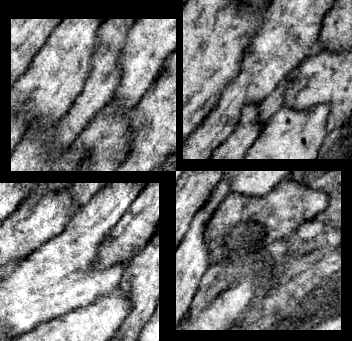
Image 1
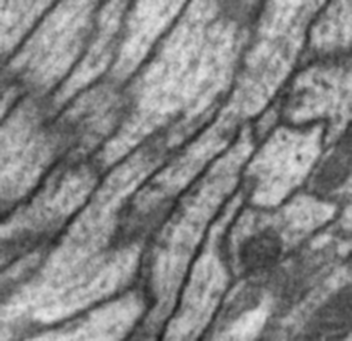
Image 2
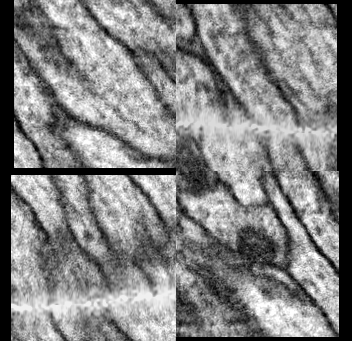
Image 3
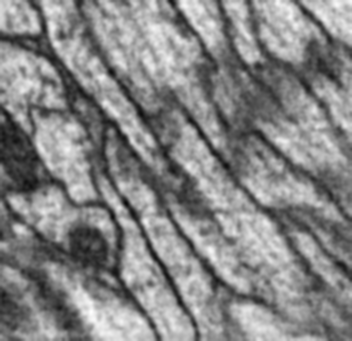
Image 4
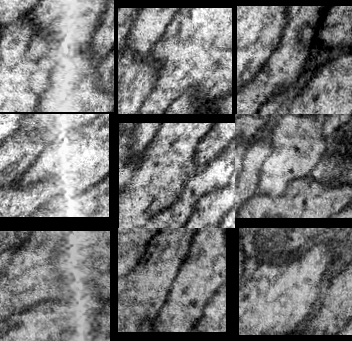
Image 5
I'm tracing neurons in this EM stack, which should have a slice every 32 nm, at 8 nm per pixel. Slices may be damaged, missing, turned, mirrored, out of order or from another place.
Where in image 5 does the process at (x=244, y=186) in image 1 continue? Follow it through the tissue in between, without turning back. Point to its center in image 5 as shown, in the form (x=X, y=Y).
(x=297, y=142)

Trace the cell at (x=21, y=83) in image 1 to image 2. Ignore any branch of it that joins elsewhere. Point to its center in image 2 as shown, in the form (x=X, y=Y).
(x=44, y=59)

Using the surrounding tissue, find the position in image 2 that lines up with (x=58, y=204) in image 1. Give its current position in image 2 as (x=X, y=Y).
(x=79, y=178)

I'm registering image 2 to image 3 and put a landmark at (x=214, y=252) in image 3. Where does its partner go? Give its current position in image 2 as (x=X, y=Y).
(x=304, y=253)

